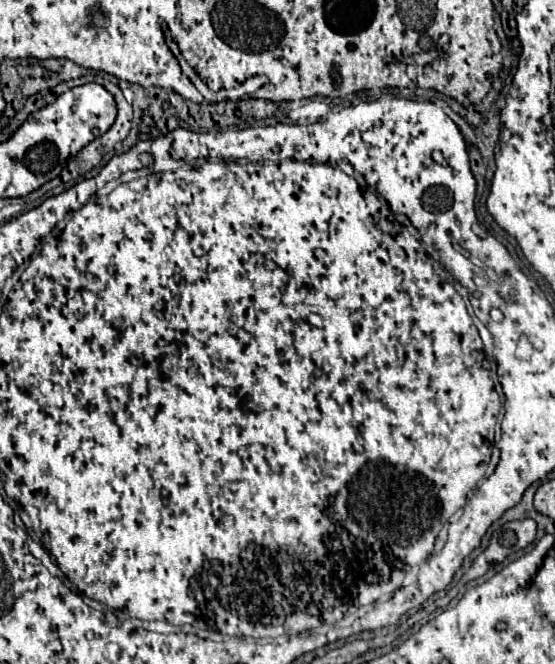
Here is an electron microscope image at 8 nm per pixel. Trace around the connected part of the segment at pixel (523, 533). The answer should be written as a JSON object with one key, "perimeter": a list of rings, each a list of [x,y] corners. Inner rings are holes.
{"perimeter":[[[532,518],[514,520],[514,522],[510,522],[508,526],[510,526],[510,528],[516,532],[516,536],[518,536],[518,542],[516,542],[516,548],[518,548],[518,550],[534,542],[534,538],[536,538],[536,522],[534,522]]]}

